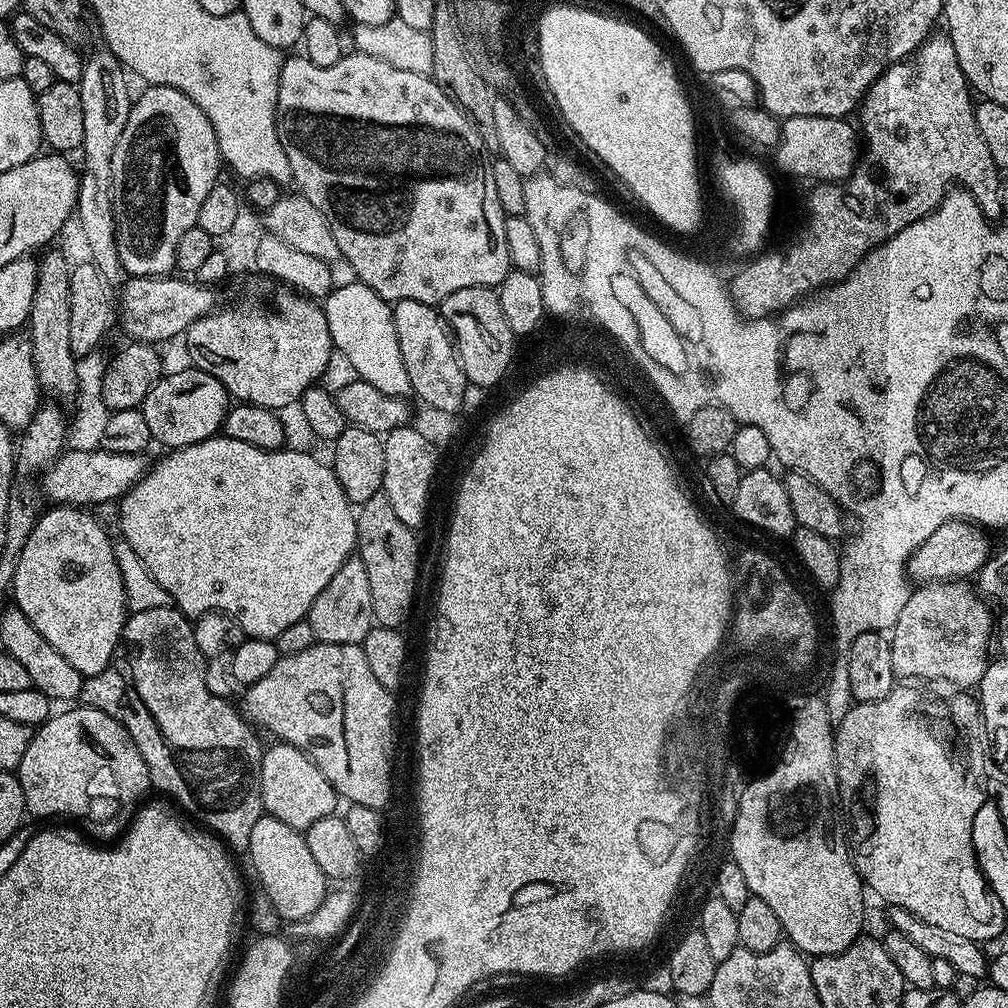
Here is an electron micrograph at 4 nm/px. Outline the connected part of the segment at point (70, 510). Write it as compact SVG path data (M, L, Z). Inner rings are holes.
M49 507L36 521L34 530L30 530L30 538L26 538L26 546L22 546L22 554L18 558L12 579L10 596L15 607L20 608L22 614L26 614L26 618L30 618L34 630L38 630L38 634L42 634L42 638L46 638L46 642L50 642L50 646L54 646L54 650L58 650L58 654L62 654L62 658L66 658L66 662L70 662L70 666L74 666L74 670L81 672L85 678L94 674L102 674L102 670L106 670L106 666L112 661L112 656L116 653L116 648L121 642L124 635L124 623L128 621L130 615L126 590L122 582L122 570L118 570L118 558L112 549L114 540L113 537L108 537L108 534L110 534L109 529L101 525L96 516L83 507Z

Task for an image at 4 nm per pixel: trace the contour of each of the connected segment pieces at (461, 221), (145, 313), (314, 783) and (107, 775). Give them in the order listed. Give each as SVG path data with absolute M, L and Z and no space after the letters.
M357 51L341 56L338 62L334 62L334 66L314 66L314 62L310 62L303 54L292 56L289 60L287 57L281 63L278 78L276 129L282 150L286 150L286 162L290 162L292 180L300 187L297 188L299 195L306 197L314 205L314 210L319 210L322 218L326 218L330 234L334 234L334 242L338 242L343 263L348 263L356 275L353 277L359 283L370 286L370 290L377 292L384 300L409 300L438 306L447 296L454 294L454 290L495 289L504 281L506 274L512 271L510 250L506 250L505 214L498 202L498 193L494 190L489 161L484 161L486 150L474 126L464 116L464 111L439 88L431 76L398 70L390 66L390 62L382 62L382 58Z
M176 274L167 276L133 276L123 285L124 328L136 342L172 340L188 331L198 318L217 311L215 287Z
M272 742L269 748L267 745L263 749L260 757L260 803L267 815L278 818L280 822L286 822L286 826L291 828L306 830L310 826L314 826L314 822L318 822L318 818L326 818L337 811L338 797L334 786L330 786L326 774L322 774L322 770L318 770L318 766L306 752L292 744Z
M79 707L72 708L69 712L57 711L49 716L33 731L30 746L26 746L26 754L22 754L18 775L24 795L24 807L31 815L33 812L36 816L112 820L123 812L131 813L145 799L144 791L149 791L148 767L134 738L130 738L128 731L114 718L110 718L110 714L97 708Z

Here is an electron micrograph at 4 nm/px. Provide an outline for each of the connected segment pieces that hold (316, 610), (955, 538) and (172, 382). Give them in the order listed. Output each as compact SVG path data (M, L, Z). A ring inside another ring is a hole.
M359 555L348 557L346 563L326 582L326 590L314 598L306 617L321 644L363 645L366 634L374 627L370 602L370 578L366 578L366 566Z
M947 520L918 546L918 550L912 552L912 556L906 561L906 573L909 581L917 585L938 584L945 580L963 581L965 578L975 577L989 556L994 551L994 545L988 541L988 536L981 525L970 520Z
M187 366L181 372L161 375L146 394L142 411L146 426L158 445L165 444L165 449L175 450L197 444L217 435L223 429L224 416L230 407L228 392L218 378L206 374L195 366Z

